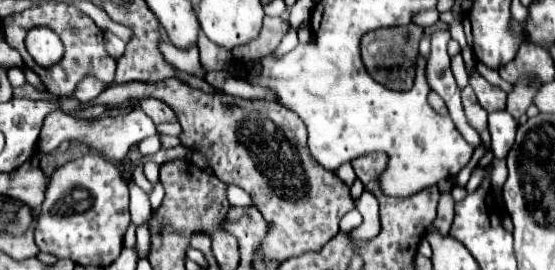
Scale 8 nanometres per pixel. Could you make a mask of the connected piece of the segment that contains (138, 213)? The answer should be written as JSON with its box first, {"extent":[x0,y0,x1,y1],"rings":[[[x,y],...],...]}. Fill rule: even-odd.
{"extent":[128,178,152,228],"rings":[[[128,178],[128,188],[130,188],[130,214],[132,214],[132,224],[138,228],[138,226],[142,226],[144,222],[150,220],[152,208],[150,208],[148,194],[142,188],[138,188],[132,178]]]}

